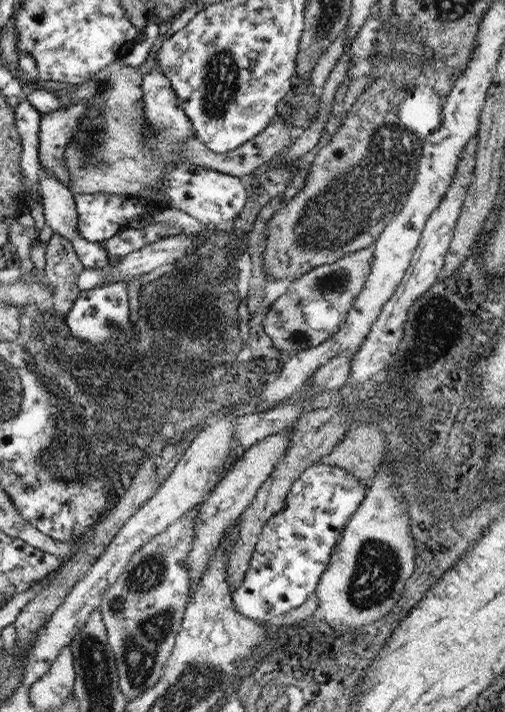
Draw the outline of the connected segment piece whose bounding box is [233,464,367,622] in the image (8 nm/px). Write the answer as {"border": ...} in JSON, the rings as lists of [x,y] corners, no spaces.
{"border":[[[316,464],[306,468],[300,478],[293,482],[286,496],[284,508],[274,513],[262,528],[249,562],[249,569],[241,586],[236,588],[233,594],[236,610],[256,622],[269,622],[273,616],[286,614],[304,603],[308,595],[315,592],[322,573],[330,563],[332,546],[336,546],[336,539],[340,536],[344,525],[360,507],[360,503],[364,501],[366,492],[367,486],[340,466]]]}

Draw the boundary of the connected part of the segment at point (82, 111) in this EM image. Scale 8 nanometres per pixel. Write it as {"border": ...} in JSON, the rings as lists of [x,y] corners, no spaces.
{"border":[[[74,102],[66,110],[42,115],[39,128],[39,165],[51,170],[69,188],[70,172],[66,166],[66,147],[79,132],[80,121],[90,113],[88,102]]]}

